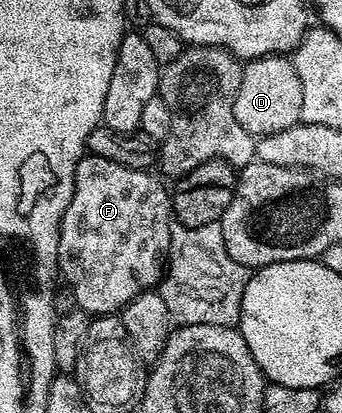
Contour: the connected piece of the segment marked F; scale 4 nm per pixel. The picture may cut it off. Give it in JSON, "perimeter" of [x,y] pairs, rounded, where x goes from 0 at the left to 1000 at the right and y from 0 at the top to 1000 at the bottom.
{"perimeter":[[[263,368],[225,397],[219,462],[173,550],[173,649],[181,680],[208,690],[216,738],[257,765],[357,753],[409,709],[462,695],[482,661],[506,545],[503,472],[477,453],[480,433],[447,424],[442,412],[365,407]]]}

